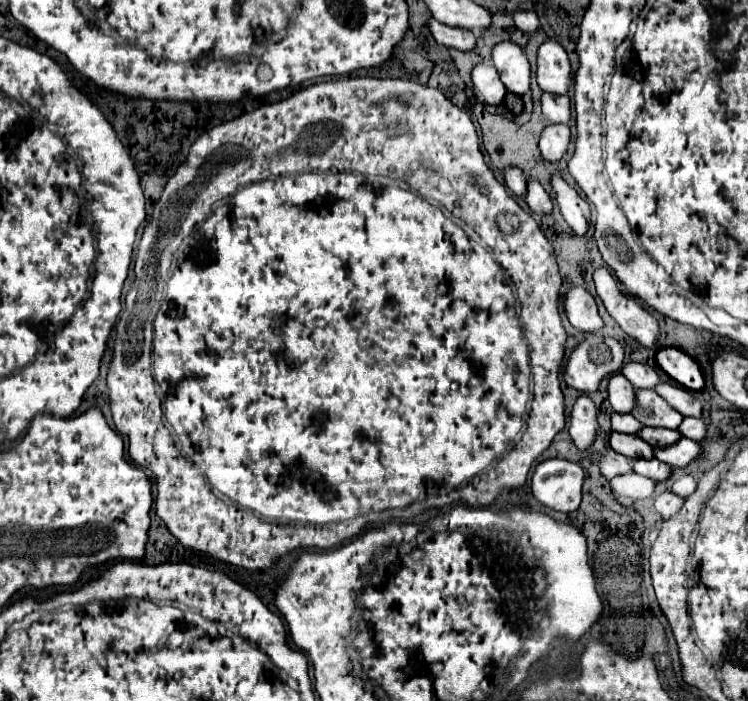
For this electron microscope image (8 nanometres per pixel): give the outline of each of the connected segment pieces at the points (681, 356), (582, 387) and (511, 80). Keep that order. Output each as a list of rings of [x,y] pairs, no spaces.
[[[661,347],[655,353],[655,363],[685,389],[691,391],[703,389],[705,379],[701,367],[695,363],[695,359],[691,359],[687,353],[679,351],[677,347]]]
[[[595,333],[587,335],[585,341],[571,351],[563,379],[581,393],[593,393],[603,377],[623,367],[623,355],[619,341]]]
[[[501,41],[491,51],[491,61],[503,81],[503,85],[515,93],[523,95],[529,91],[529,61],[523,49],[513,41]]]

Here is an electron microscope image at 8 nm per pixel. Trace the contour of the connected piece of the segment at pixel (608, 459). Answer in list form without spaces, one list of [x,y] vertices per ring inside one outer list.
[[[607,449],[603,453],[603,457],[599,459],[599,469],[601,469],[601,475],[605,479],[613,479],[615,475],[631,471],[631,461],[627,457],[623,457],[623,455]]]

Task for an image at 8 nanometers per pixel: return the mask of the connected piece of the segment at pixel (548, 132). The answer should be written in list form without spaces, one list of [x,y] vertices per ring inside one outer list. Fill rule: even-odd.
[[[551,123],[543,129],[541,139],[539,139],[539,149],[541,149],[543,159],[557,163],[567,151],[567,145],[569,145],[569,125]]]

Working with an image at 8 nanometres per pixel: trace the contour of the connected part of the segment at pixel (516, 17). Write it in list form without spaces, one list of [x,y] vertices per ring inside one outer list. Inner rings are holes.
[[[515,11],[513,13],[513,23],[515,23],[517,29],[521,29],[525,33],[531,33],[539,27],[539,19],[537,19],[535,11]]]

